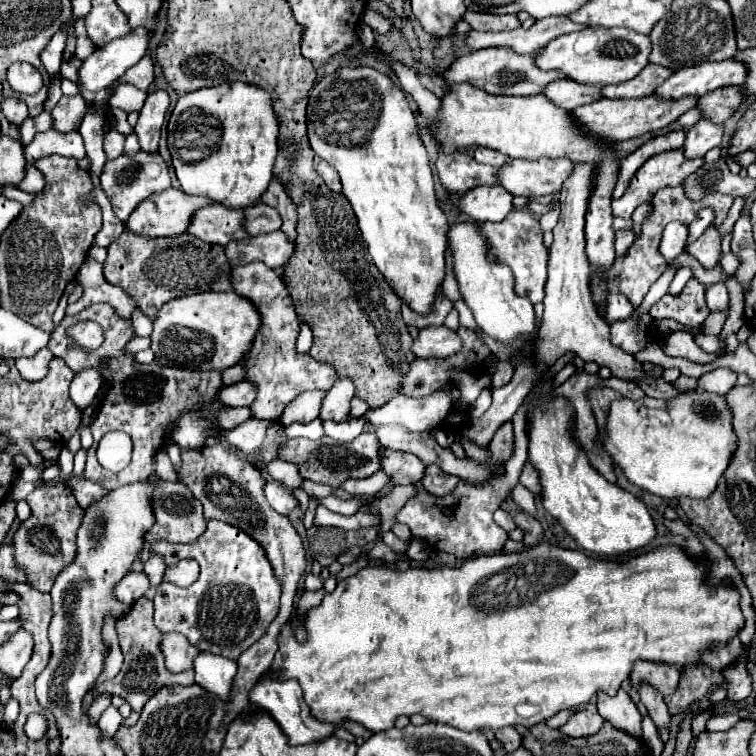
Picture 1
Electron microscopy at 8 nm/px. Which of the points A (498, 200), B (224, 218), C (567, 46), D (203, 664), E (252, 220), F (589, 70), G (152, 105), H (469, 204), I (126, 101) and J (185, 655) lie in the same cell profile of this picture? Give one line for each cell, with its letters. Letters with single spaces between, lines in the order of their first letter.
A H
B
C F
D
E
G
I
J

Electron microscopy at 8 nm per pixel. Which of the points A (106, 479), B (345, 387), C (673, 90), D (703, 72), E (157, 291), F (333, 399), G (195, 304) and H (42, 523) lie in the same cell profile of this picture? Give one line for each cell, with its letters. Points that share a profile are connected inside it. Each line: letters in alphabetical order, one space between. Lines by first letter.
A
B F
C D
E
G
H

